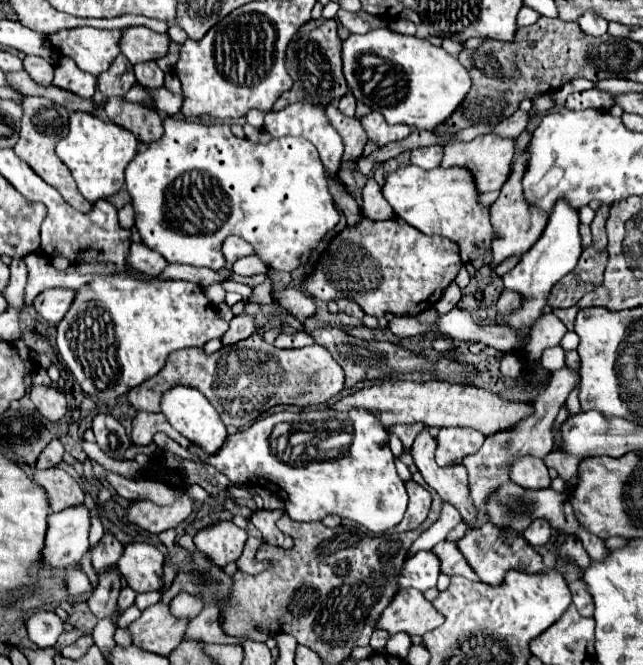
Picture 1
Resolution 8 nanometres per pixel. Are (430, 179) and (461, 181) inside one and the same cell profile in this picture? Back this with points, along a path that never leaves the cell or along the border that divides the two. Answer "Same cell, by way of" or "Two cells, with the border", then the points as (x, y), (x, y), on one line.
Same cell, by way of (461, 183)

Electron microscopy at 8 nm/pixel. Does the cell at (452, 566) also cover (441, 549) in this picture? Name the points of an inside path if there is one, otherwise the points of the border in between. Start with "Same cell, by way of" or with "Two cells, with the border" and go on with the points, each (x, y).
Same cell, by way of (449, 557)

